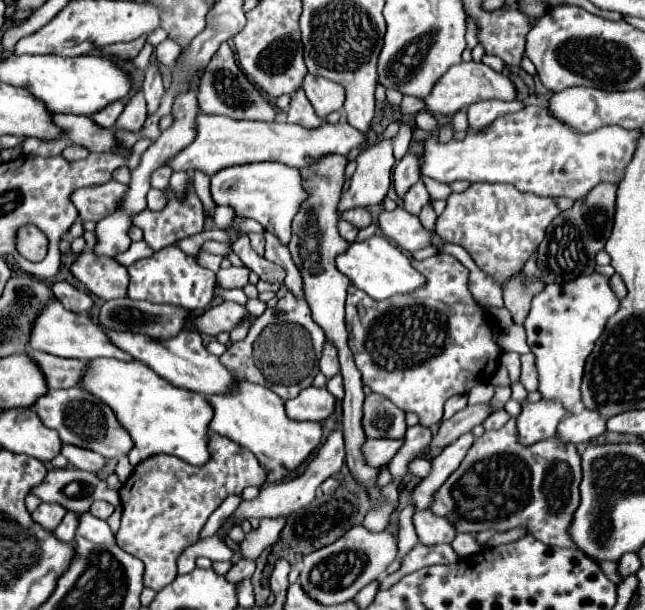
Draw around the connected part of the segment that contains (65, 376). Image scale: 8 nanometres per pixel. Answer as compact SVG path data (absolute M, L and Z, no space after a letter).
M28 351L28 355L40 365L50 389L78 387L84 377L86 363L80 359L54 357L54 355L48 355L42 351Z

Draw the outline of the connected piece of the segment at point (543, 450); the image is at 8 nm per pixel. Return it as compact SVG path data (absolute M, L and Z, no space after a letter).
M510 419L502 429L486 431L482 437L476 439L460 467L436 491L436 503L432 503L430 511L448 519L456 533L478 533L486 529L508 531L518 525L526 525L530 529L530 535L544 543L558 547L574 547L566 529L572 523L576 507L580 505L580 479L580 455L574 445L562 445L556 441L556 437L550 437L532 447L524 447L518 443L516 425L514 419Z

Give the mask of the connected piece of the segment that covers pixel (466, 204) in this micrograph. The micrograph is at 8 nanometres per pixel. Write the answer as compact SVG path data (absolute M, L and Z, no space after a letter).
M472 183L462 193L452 193L446 199L444 213L436 219L436 233L442 237L444 243L462 245L470 257L476 261L476 265L490 275L498 285L504 285L510 281L516 273L522 271L524 263L530 259L530 255L538 249L546 227L560 215L560 207L550 197L538 197L532 193L520 193L512 185L506 183Z

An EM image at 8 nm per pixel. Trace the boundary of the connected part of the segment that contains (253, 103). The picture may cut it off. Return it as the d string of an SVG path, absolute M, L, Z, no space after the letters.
M224 41L210 63L204 69L204 75L200 79L200 91L198 91L198 105L202 113L212 115L228 115L232 119L252 119L252 121L272 121L276 119L276 107L272 107L262 93L246 79L246 75L240 71L240 67L234 61L234 53L230 45Z

